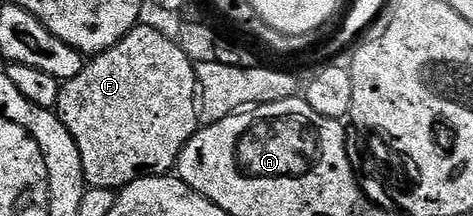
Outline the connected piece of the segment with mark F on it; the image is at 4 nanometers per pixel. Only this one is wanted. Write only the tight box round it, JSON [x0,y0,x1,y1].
[56,24,200,192]

